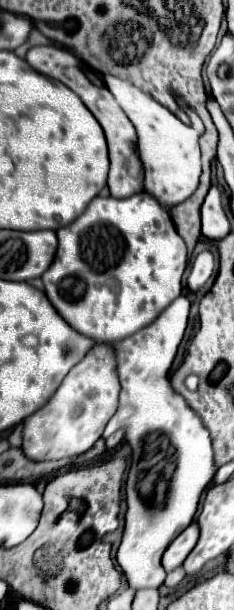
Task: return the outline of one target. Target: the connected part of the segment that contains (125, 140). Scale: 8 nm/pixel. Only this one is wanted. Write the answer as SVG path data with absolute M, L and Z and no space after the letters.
M37 45L37 47L27 51L25 61L35 71L67 85L85 103L85 107L93 113L93 117L103 127L105 137L107 137L107 145L109 145L109 159L111 159L111 171L109 171L109 181L107 181L111 197L125 199L125 197L131 197L131 195L143 191L143 165L141 165L141 159L137 153L135 127L129 123L127 115L117 105L115 97L109 93L109 89L103 85L103 81L97 77L97 73L93 69L89 69L87 65L83 65L83 61L79 57L75 57L71 51L61 49L57 45Z

